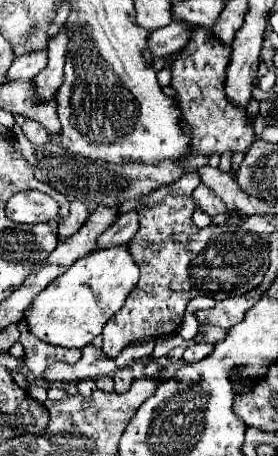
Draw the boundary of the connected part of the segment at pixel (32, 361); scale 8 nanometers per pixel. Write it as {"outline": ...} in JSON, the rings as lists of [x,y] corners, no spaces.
{"outline":[[[26,322],[18,324],[20,330],[20,344],[24,346],[24,364],[30,368],[30,372],[36,378],[42,378],[44,368],[54,362],[54,360],[64,360],[64,362],[76,362],[82,356],[80,348],[64,348],[64,346],[54,346],[48,342],[42,342],[34,334],[30,334]]]}

